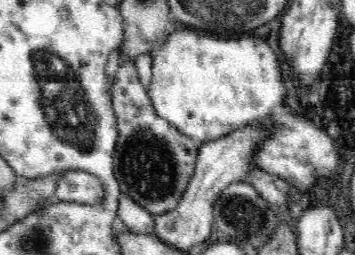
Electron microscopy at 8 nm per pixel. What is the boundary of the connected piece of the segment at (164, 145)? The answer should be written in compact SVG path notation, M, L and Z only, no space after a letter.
M121 56L119 68L116 70L115 84L112 84L112 104L118 119L118 146L114 152L114 175L119 180L119 188L123 195L131 197L139 206L151 214L162 215L179 204L198 159L199 143L188 136L181 135L174 127L160 119L152 105L148 88L139 80L139 75L133 60L128 56Z

